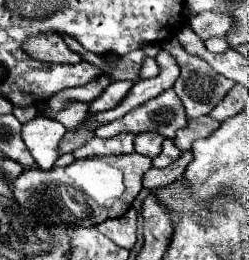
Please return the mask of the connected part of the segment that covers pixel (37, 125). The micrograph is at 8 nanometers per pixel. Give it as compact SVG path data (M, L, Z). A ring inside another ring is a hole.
M37 116L23 124L23 142L41 170L53 168L55 160L59 158L59 142L65 132L67 128L63 124L45 116Z

